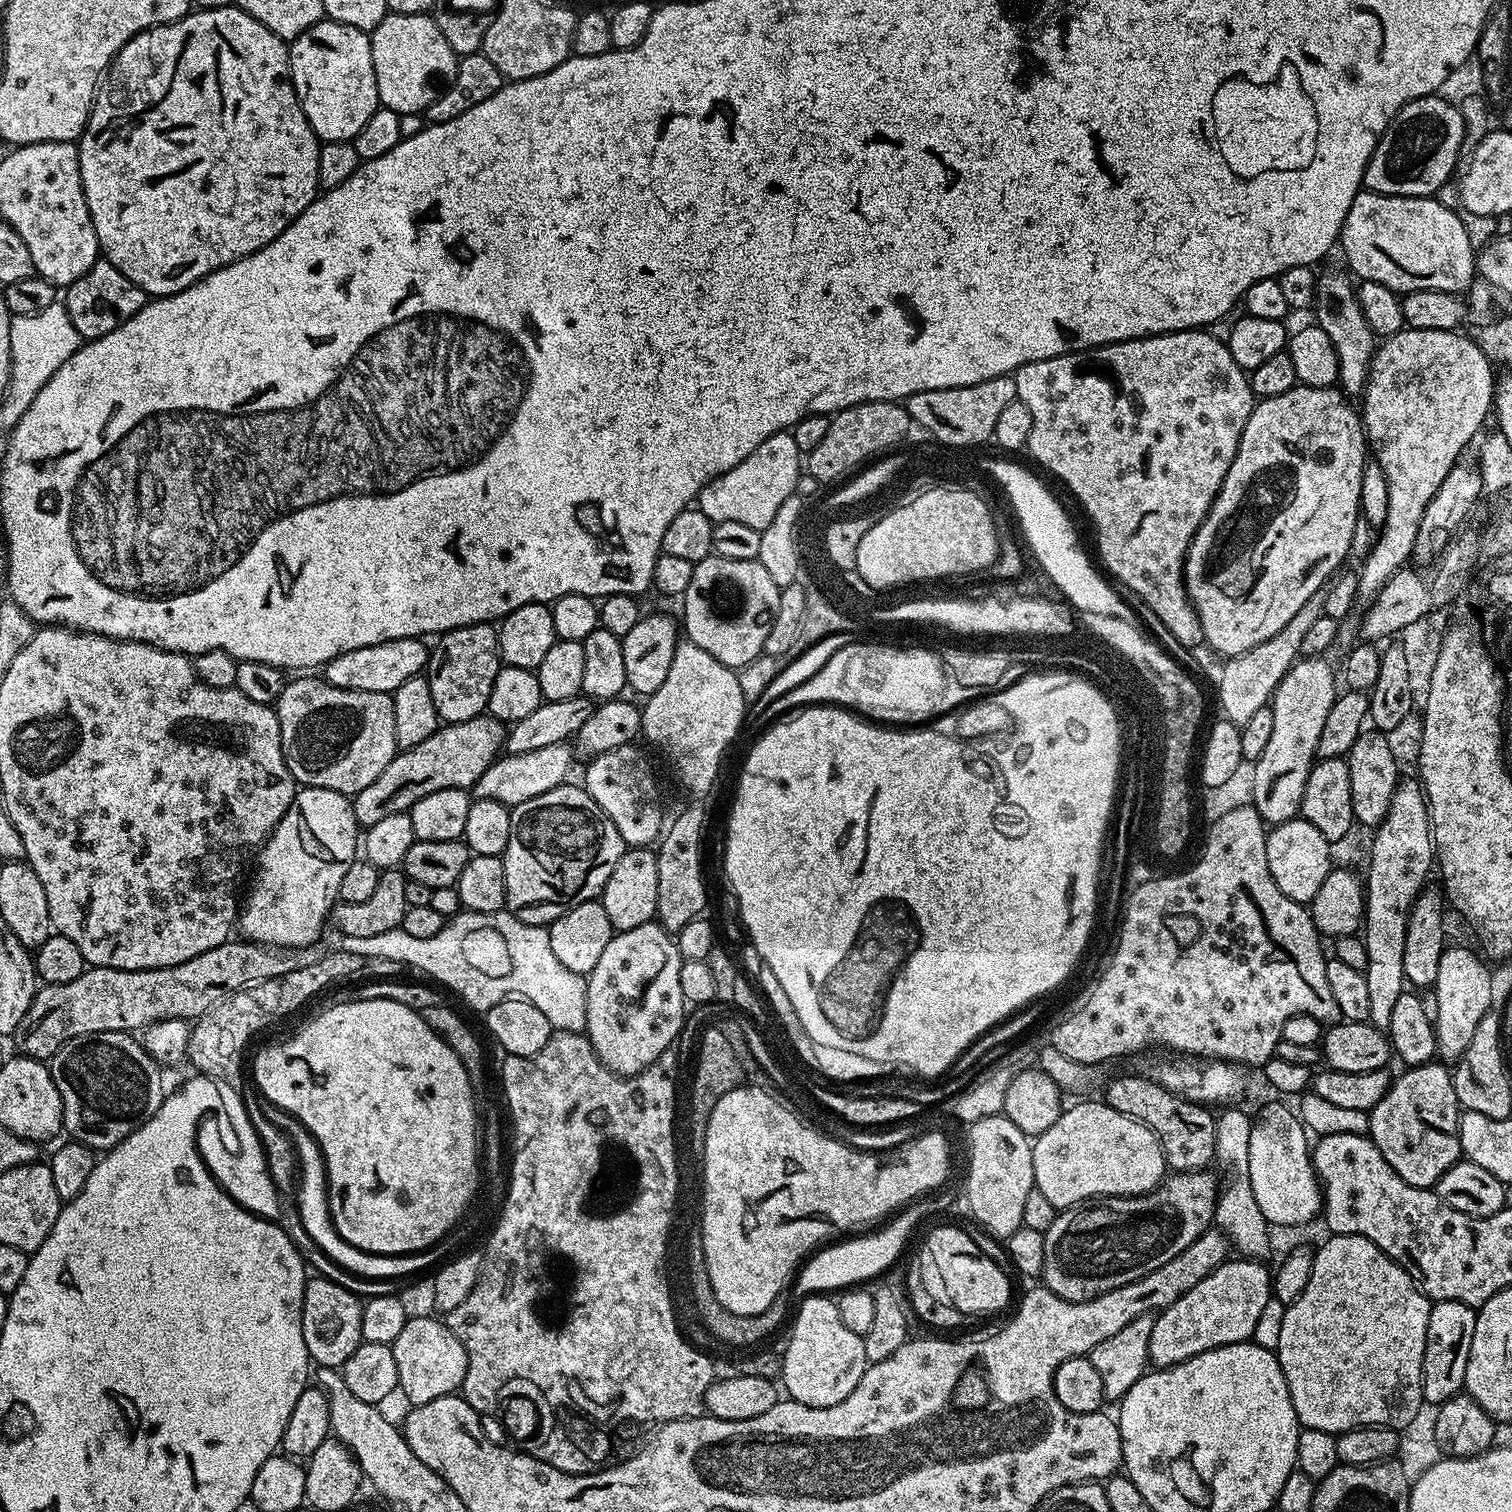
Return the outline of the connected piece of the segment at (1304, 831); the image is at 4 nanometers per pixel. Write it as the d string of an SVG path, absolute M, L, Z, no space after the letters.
M1297 818L1275 825L1266 835L1266 862L1278 890L1294 902L1311 905L1314 894L1318 894L1318 886L1326 882L1326 874L1334 867L1332 848L1330 841L1306 819Z

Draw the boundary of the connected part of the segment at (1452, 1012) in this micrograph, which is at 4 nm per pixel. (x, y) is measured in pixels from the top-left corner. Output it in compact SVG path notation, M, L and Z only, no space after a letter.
M1445 947L1442 962L1438 966L1438 978L1434 985L1434 995L1438 1002L1438 1014L1434 1018L1438 1052L1445 1061L1455 1062L1466 1050L1478 1022L1493 1007L1490 994L1490 968L1479 960L1471 947Z

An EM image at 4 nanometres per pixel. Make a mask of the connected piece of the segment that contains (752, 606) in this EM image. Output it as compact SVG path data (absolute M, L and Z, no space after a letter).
M713 554L700 560L692 566L690 586L686 586L682 597L687 639L727 668L738 670L746 662L754 662L762 655L766 634L770 634L780 590L781 585L770 578L758 558L735 560Z

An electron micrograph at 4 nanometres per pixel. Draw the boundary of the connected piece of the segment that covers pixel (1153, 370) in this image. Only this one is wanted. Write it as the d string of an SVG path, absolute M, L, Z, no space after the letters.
M1208 330L1167 332L1161 336L1143 336L1117 344L1103 344L1101 348L1087 348L1084 352L1071 352L1058 358L1046 358L1042 362L1030 362L1014 373L1016 398L1022 401L1026 410L1030 410L1027 455L1032 455L1046 471L1053 472L1076 495L1077 502L1084 507L1096 531L1096 548L1100 551L1101 560L1099 563L1108 567L1107 575L1113 581L1130 586L1130 590L1134 590L1134 594L1138 594L1138 598L1142 598L1142 602L1146 602L1146 606L1158 614L1162 626L1166 626L1166 630L1170 630L1170 634L1174 634L1182 646L1193 650L1204 644L1204 635L1198 614L1192 609L1192 601L1184 588L1184 561L1194 534L1202 526L1218 490L1222 490L1222 482L1226 482L1226 473L1230 471L1230 462L1234 462L1234 454L1238 454L1242 430L1246 430L1246 422L1254 407L1248 377L1249 373L1240 368L1238 362L1234 362L1227 343L1214 338Z

